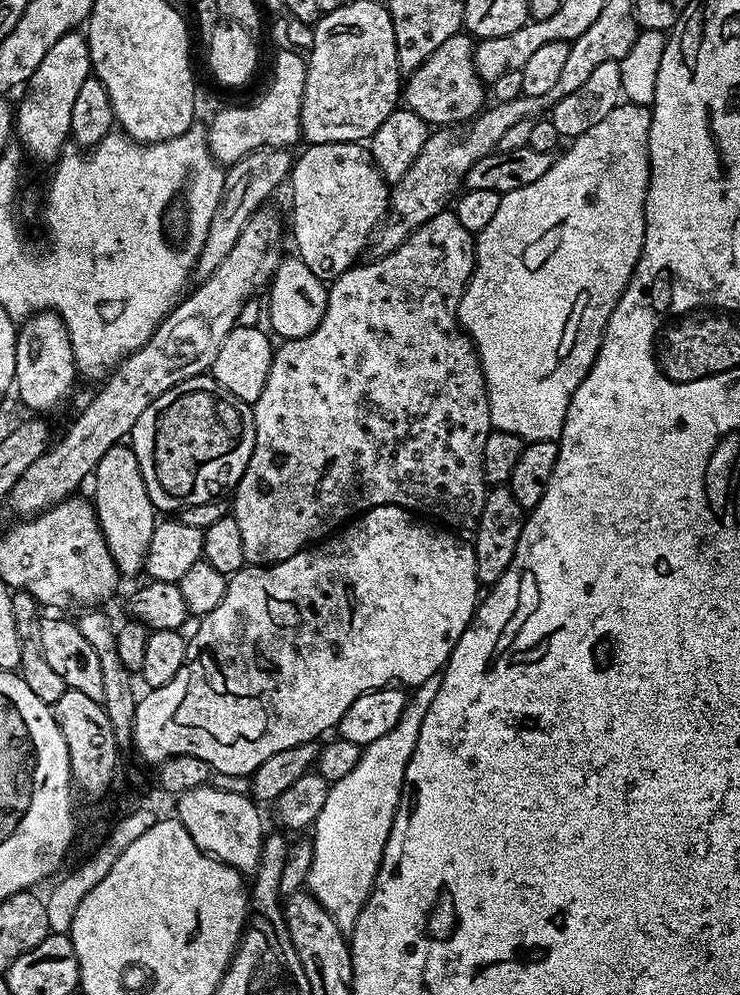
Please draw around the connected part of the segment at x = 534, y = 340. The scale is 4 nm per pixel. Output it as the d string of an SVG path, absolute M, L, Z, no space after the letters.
M641 29L634 46L620 60L619 74L622 79L623 97L636 104L622 102L614 110L610 110L610 114L606 114L606 118L602 118L602 122L598 122L598 126L590 126L590 130L586 130L586 134L575 137L569 143L572 145L553 159L550 170L546 170L546 174L542 174L542 178L538 178L538 182L530 182L530 186L522 186L518 190L503 193L498 202L498 210L494 213L494 219L475 237L476 265L472 268L472 277L468 279L468 285L462 294L460 327L468 333L476 353L480 355L480 365L484 371L484 381L488 391L490 418L492 427L497 432L518 434L525 442L533 440L559 441L566 422L566 410L570 406L570 398L574 394L574 390L578 390L582 378L586 378L600 349L604 331L610 322L610 314L614 314L614 306L618 306L618 302L634 274L644 245L644 199L648 193L648 139L652 121L652 109L649 106L654 100L654 91L657 90L658 67L662 62L662 54L668 50L665 36L667 35L663 29Z

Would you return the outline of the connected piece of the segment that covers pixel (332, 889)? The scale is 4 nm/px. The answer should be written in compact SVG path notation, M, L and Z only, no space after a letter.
M440 674L426 678L426 682L415 685L413 692L416 693L408 696L408 704L402 710L402 718L398 718L394 730L382 734L378 742L370 742L361 751L354 778L331 781L326 794L326 803L322 806L316 823L311 829L312 861L308 867L306 888L322 906L322 910L326 910L326 914L345 934L351 933L362 906L368 901L368 895L371 894L376 884L382 854L386 850L386 838L392 829L400 794L404 790L406 766L414 754L414 746L418 746L418 734L422 730L422 721L430 710L430 702L434 702L434 694L438 694L438 686L442 686Z

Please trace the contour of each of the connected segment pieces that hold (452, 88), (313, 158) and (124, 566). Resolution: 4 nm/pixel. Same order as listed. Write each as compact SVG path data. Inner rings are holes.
M457 34L446 38L434 54L414 70L403 81L403 103L418 118L430 126L460 126L472 119L485 107L486 84L481 80L474 66L472 49L474 40L471 35Z
M363 143L354 144L308 144L305 152L301 156L295 157L290 173L290 185L292 184L292 224L290 220L290 236L296 239L295 255L306 266L310 266L310 270L314 270L314 274L318 279L325 282L331 282L337 276L341 276L347 268L353 267L357 263L356 255L363 253L367 249L370 241L373 239L374 233L378 225L384 219L384 213L388 210L388 197L390 195L389 185L386 183L380 171L376 169L376 163L372 161L371 151Z
M117 446L106 450L96 467L95 480L96 517L116 563L116 569L124 578L141 575L146 562L146 550L150 546L154 526L158 522L158 509L153 506L150 494L146 490L146 482L142 478L142 470L138 466L138 458L132 447Z

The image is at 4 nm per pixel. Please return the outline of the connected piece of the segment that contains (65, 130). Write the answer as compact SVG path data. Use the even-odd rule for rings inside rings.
M73 30L58 38L46 58L38 62L38 70L28 79L24 97L20 100L20 108L14 112L14 136L19 147L28 152L36 160L51 165L60 159L72 135L70 113L74 110L74 102L78 99L78 90L82 90L82 82L93 75L92 59L88 53L88 41L85 33Z

